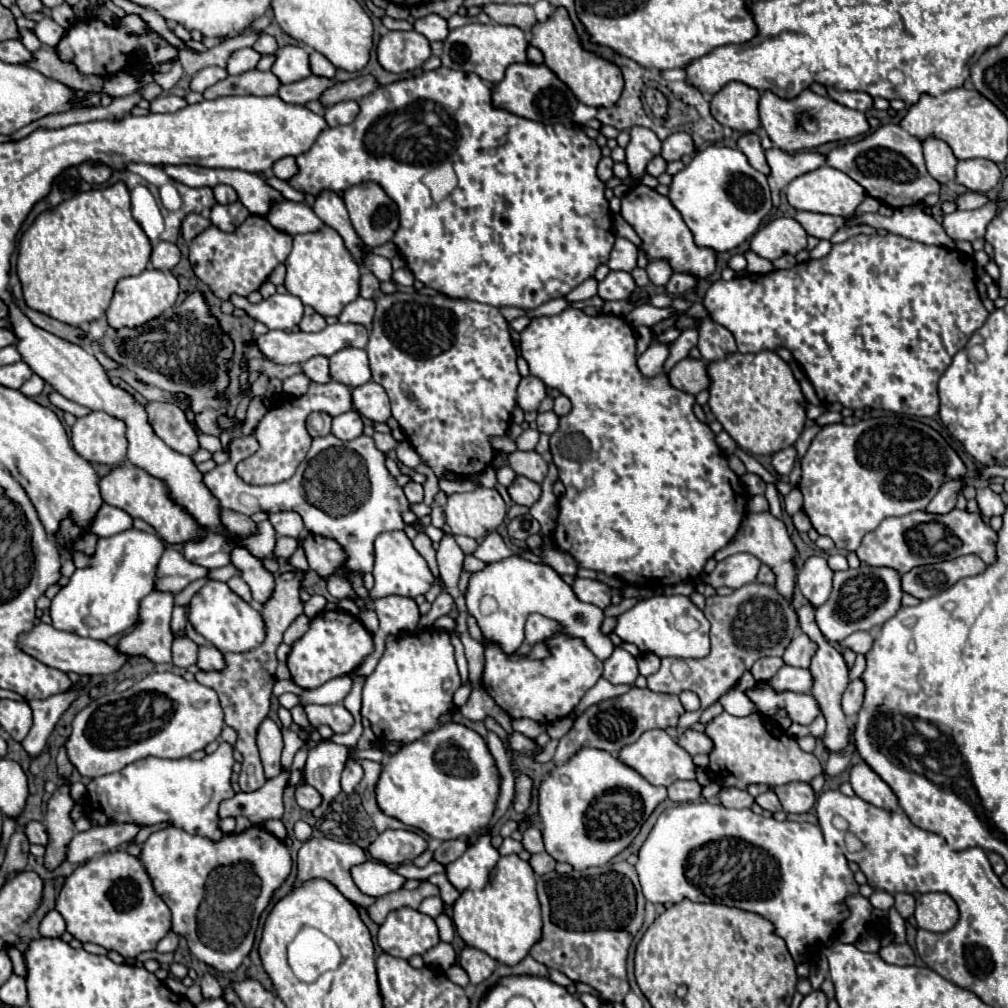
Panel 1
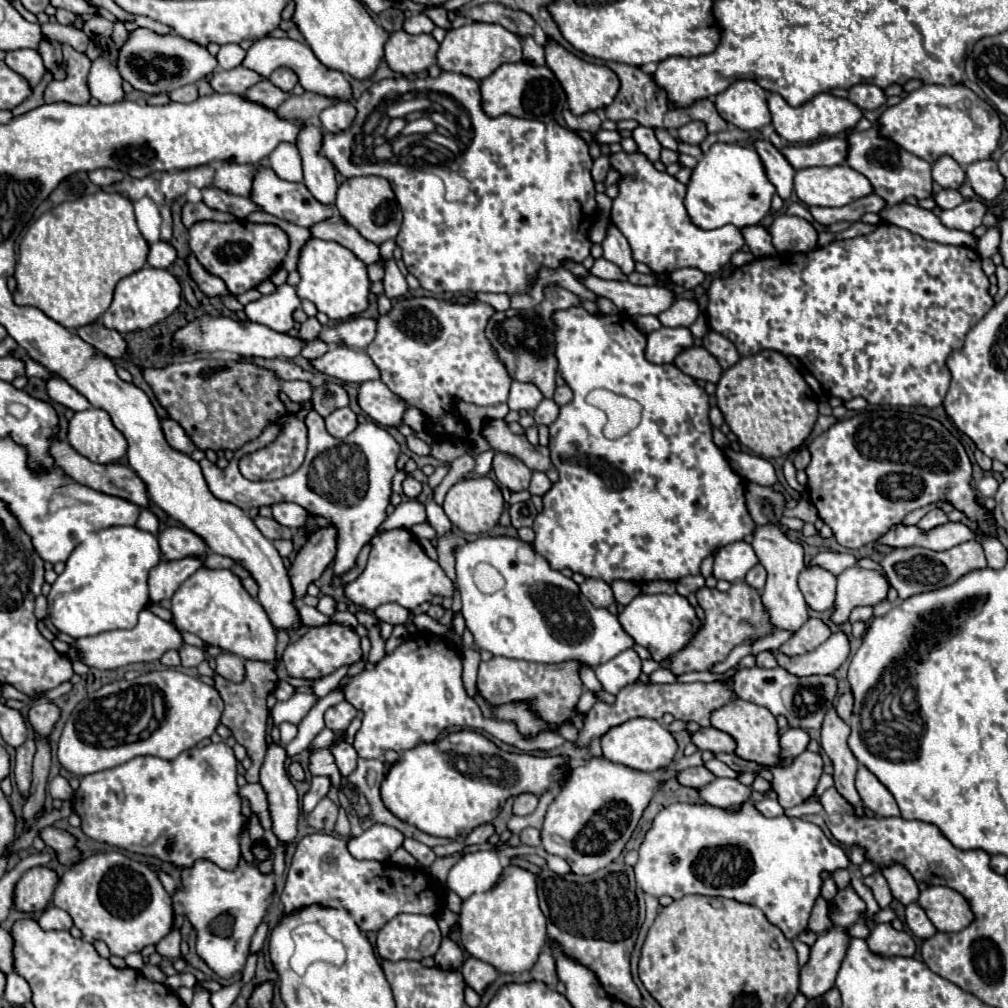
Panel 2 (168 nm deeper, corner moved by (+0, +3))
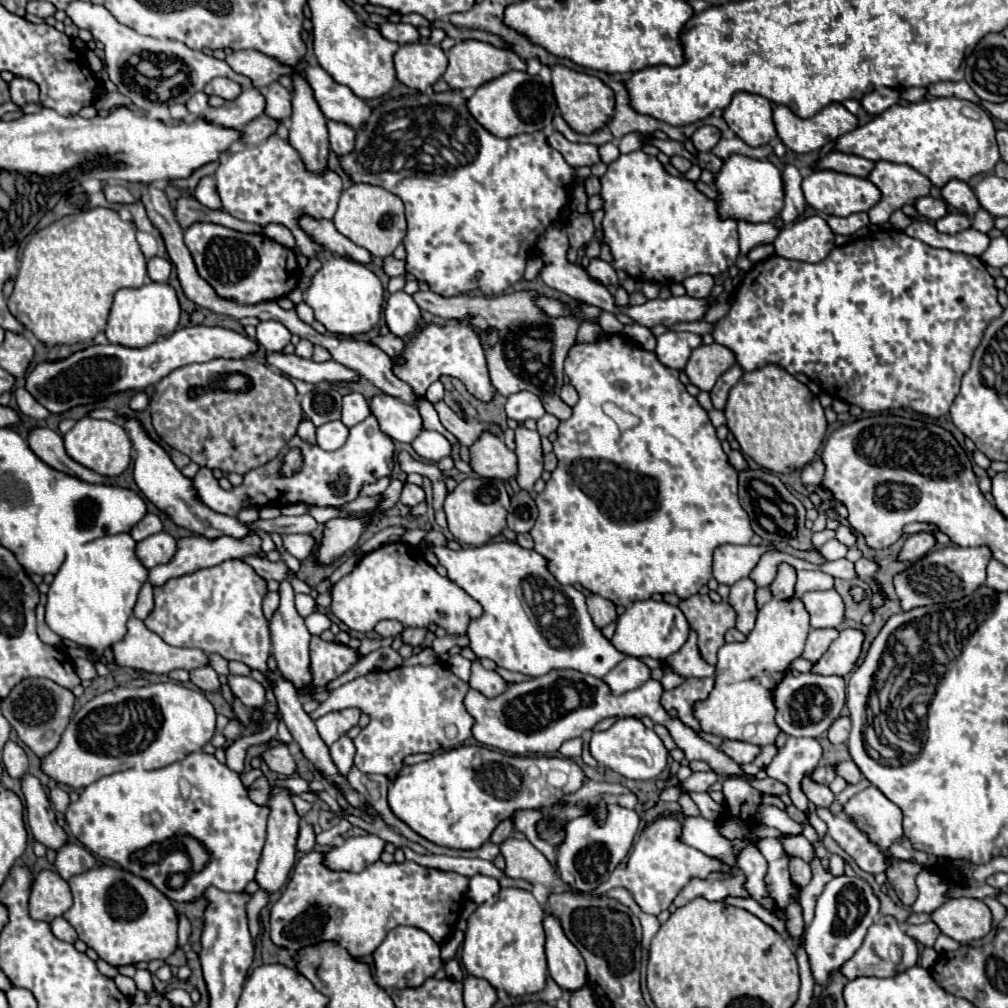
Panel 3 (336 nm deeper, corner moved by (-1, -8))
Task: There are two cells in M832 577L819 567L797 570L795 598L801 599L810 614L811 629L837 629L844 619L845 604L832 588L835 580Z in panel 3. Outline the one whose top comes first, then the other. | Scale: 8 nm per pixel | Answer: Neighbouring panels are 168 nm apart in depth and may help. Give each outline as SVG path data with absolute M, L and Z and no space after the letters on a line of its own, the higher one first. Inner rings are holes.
M819 567L797 570L797 582L795 584L795 598L801 599L802 595L809 591L824 591L834 586L833 576L828 576Z
M835 588L806 592L801 602L810 614L811 629L837 629L844 619L845 604Z

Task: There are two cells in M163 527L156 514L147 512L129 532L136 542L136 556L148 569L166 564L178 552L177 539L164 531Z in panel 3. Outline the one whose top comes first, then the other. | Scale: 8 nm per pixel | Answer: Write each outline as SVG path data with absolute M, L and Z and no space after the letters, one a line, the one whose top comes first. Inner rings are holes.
M147 512L146 516L132 528L129 534L137 543L150 535L153 536L155 533L164 531L163 527L161 519L156 514Z
M166 531L155 533L136 543L136 556L148 569L166 564L178 552L177 539Z

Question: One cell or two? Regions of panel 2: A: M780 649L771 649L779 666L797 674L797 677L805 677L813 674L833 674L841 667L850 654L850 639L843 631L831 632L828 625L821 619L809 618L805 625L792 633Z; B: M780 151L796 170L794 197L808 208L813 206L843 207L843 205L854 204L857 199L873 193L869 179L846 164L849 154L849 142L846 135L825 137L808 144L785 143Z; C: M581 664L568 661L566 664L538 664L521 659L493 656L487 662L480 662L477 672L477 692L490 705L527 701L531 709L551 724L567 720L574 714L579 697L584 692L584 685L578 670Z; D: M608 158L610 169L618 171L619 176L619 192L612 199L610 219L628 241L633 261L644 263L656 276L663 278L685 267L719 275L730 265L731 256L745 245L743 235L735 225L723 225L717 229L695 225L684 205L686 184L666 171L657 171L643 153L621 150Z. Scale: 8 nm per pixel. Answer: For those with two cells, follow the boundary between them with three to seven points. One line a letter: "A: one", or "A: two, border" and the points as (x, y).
A: two, border (832, 634), (823, 642), (802, 654), (789, 656), (779, 649)
B: two, border (845, 164), (807, 166), (796, 170)
C: one
D: one

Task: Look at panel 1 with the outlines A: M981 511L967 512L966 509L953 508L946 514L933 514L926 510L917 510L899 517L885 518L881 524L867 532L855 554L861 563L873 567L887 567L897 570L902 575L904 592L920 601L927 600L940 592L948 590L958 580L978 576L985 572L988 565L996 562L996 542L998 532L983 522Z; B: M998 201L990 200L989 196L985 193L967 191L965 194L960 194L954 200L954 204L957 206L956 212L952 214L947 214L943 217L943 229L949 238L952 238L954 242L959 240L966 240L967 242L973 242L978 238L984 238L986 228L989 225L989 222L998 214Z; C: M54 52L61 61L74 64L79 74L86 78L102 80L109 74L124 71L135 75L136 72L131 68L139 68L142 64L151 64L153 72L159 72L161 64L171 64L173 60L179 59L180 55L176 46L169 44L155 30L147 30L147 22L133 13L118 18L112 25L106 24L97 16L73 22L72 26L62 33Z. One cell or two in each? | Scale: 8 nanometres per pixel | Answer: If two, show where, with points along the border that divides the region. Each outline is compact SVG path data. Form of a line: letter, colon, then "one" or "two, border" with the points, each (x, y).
A: two, border (988, 564), (978, 555), (966, 554), (937, 563), (920, 565), (901, 574)
B: two, border (990, 200), (974, 209), (957, 209)
C: one

